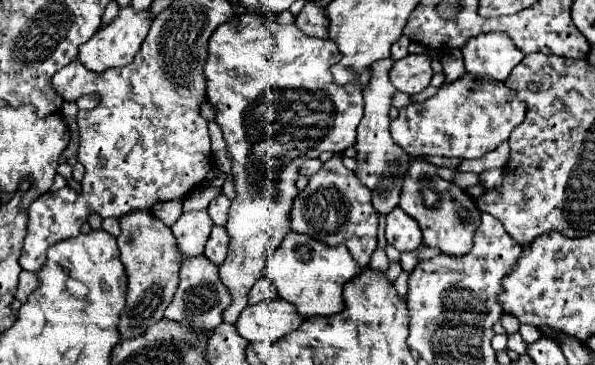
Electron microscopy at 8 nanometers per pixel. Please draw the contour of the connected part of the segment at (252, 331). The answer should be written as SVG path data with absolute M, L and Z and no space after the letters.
M278 297L246 307L236 321L236 329L244 339L252 343L256 341L274 343L280 337L286 337L288 333L298 329L302 323L304 317L298 317L294 305Z

